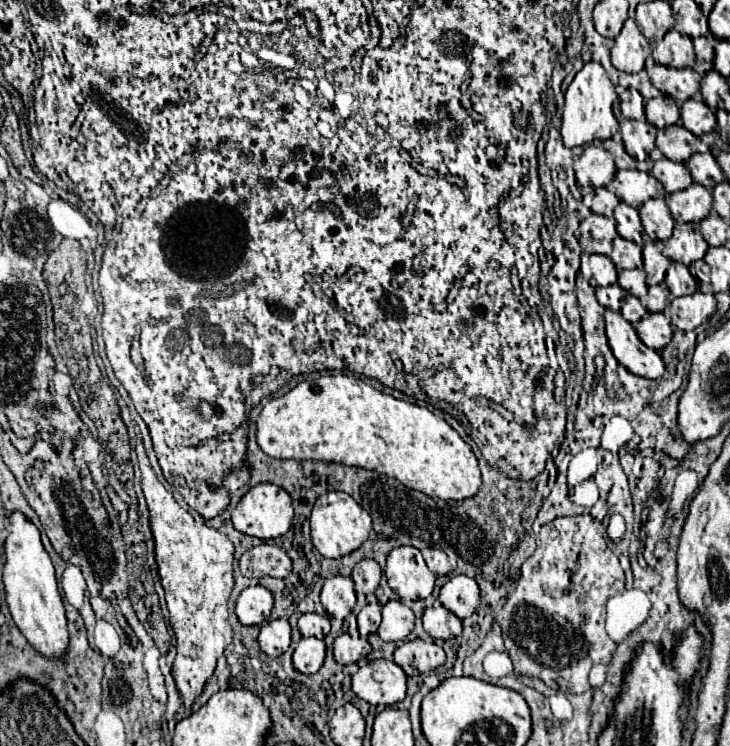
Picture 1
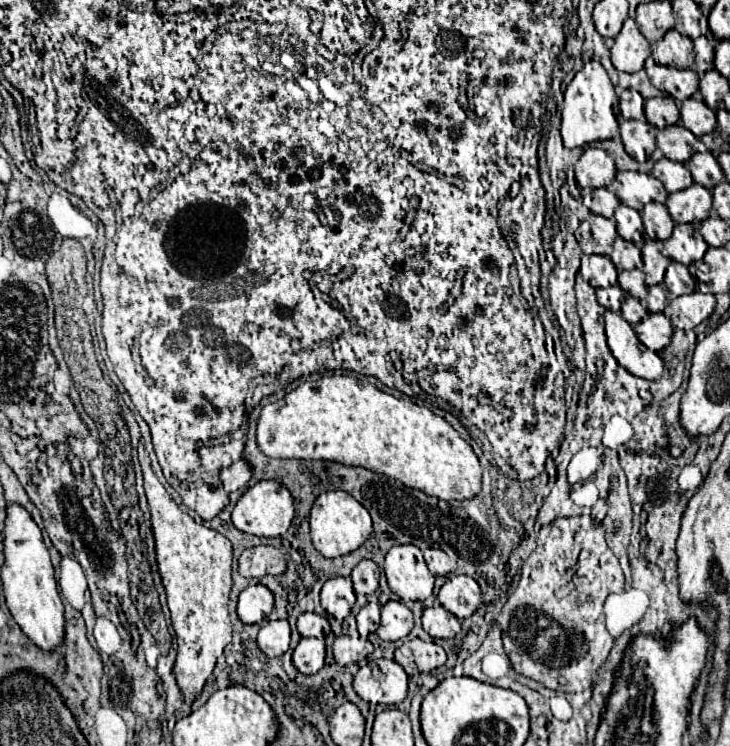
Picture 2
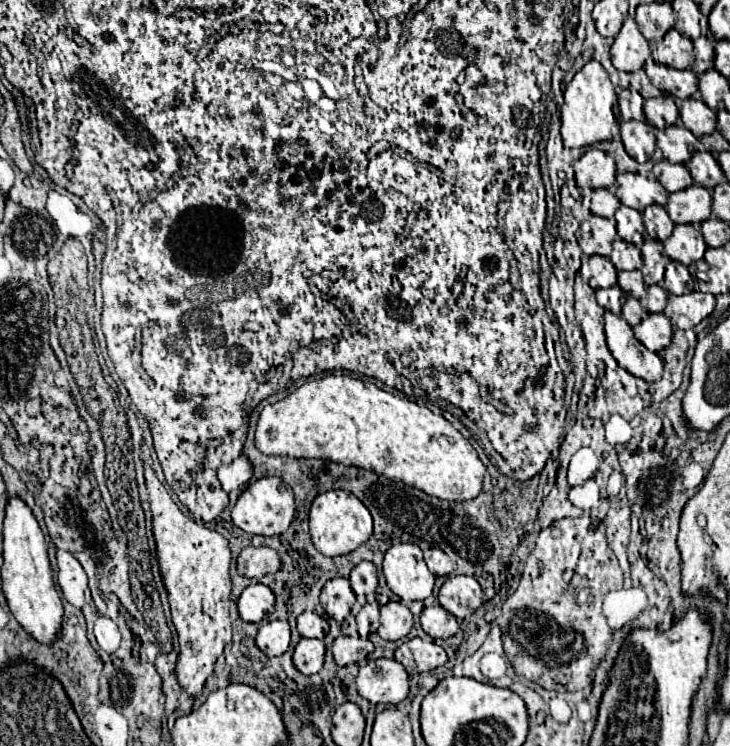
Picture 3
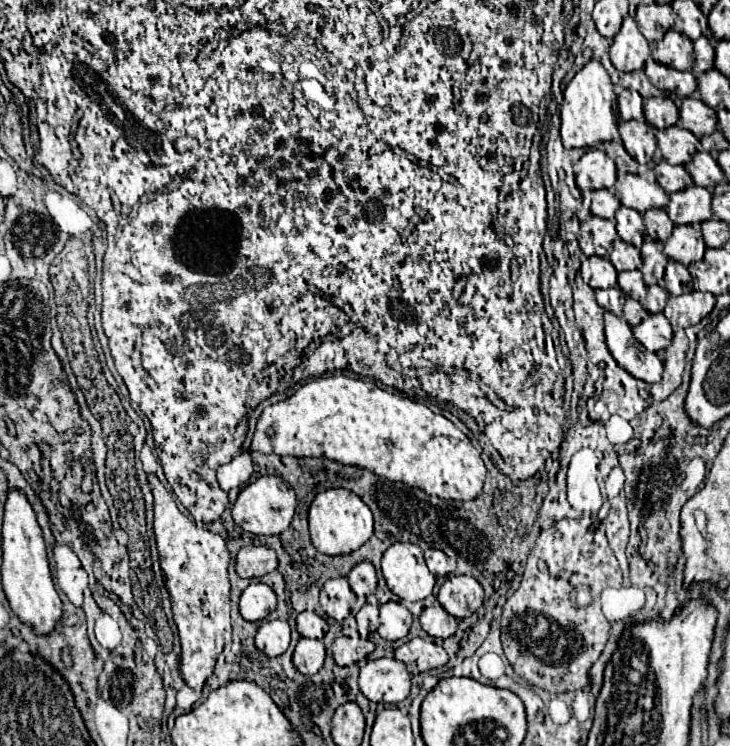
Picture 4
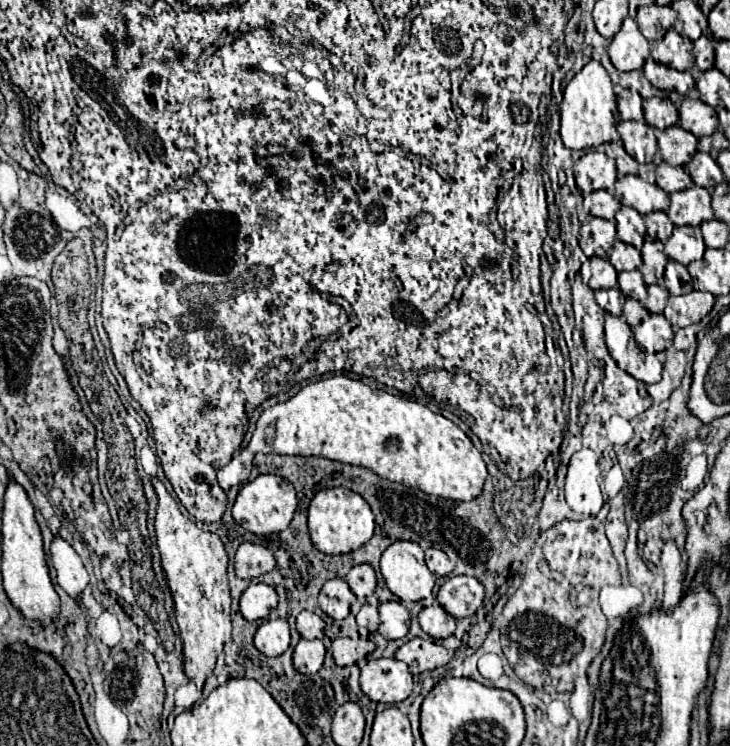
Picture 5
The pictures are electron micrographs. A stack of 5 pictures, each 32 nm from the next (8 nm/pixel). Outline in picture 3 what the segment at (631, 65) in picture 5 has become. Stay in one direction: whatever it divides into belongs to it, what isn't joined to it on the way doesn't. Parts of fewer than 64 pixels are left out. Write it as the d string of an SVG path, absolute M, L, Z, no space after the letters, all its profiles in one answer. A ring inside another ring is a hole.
M634 18L624 20L624 26L610 48L610 56L614 68L622 72L636 72L644 66L646 58L650 56L650 46L648 40L640 34Z

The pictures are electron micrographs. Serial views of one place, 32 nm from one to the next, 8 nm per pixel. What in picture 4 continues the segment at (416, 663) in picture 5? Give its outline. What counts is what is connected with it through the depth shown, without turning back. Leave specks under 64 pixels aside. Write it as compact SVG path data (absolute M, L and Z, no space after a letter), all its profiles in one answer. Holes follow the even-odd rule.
M412 638L410 642L404 642L396 650L396 660L404 662L408 666L410 674L420 674L420 672L444 666L448 662L448 654L436 642Z

